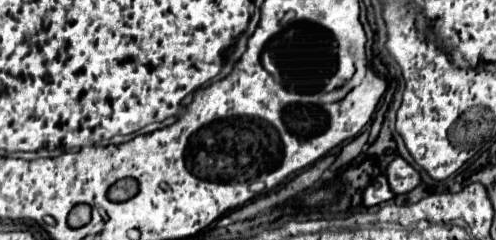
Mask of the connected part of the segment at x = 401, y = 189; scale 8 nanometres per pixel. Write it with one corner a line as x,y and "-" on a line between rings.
396,157
390,165
388,165
388,183
390,183
390,189
398,195
406,195
410,193
414,187
418,187
420,183
420,173
410,167
402,157

